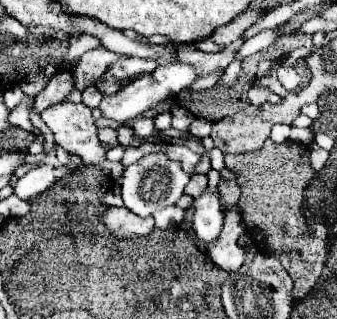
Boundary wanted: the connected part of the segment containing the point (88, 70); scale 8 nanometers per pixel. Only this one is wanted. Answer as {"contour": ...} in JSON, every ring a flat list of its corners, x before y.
{"contour":[[103,46,93,48,89,52,85,52,73,72,75,78,75,88,85,90,87,86,91,86,93,82,99,80,99,76,103,76,103,72,121,58,129,58,129,56,115,56,115,52,107,52]]}

